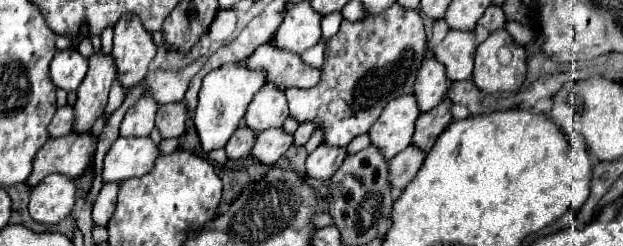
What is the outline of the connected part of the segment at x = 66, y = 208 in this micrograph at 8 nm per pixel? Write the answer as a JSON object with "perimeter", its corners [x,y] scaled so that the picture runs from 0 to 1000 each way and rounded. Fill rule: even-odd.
{"perimeter":[[[79,707],[53,772],[47,870],[56,902],[91,911],[104,894],[120,837],[120,740],[101,707]]]}

